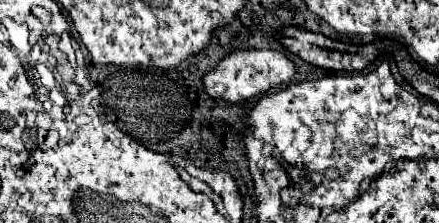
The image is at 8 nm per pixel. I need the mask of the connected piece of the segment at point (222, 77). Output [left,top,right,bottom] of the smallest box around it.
[203,51,297,103]

